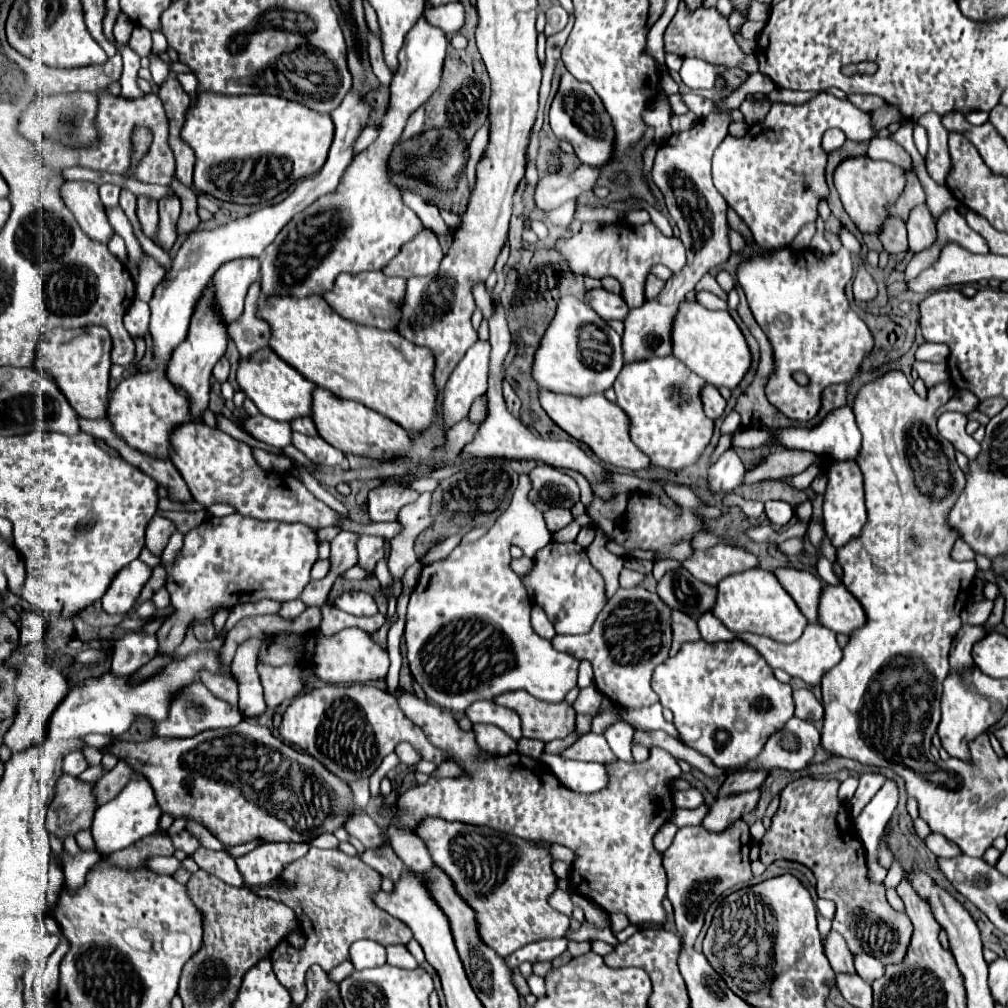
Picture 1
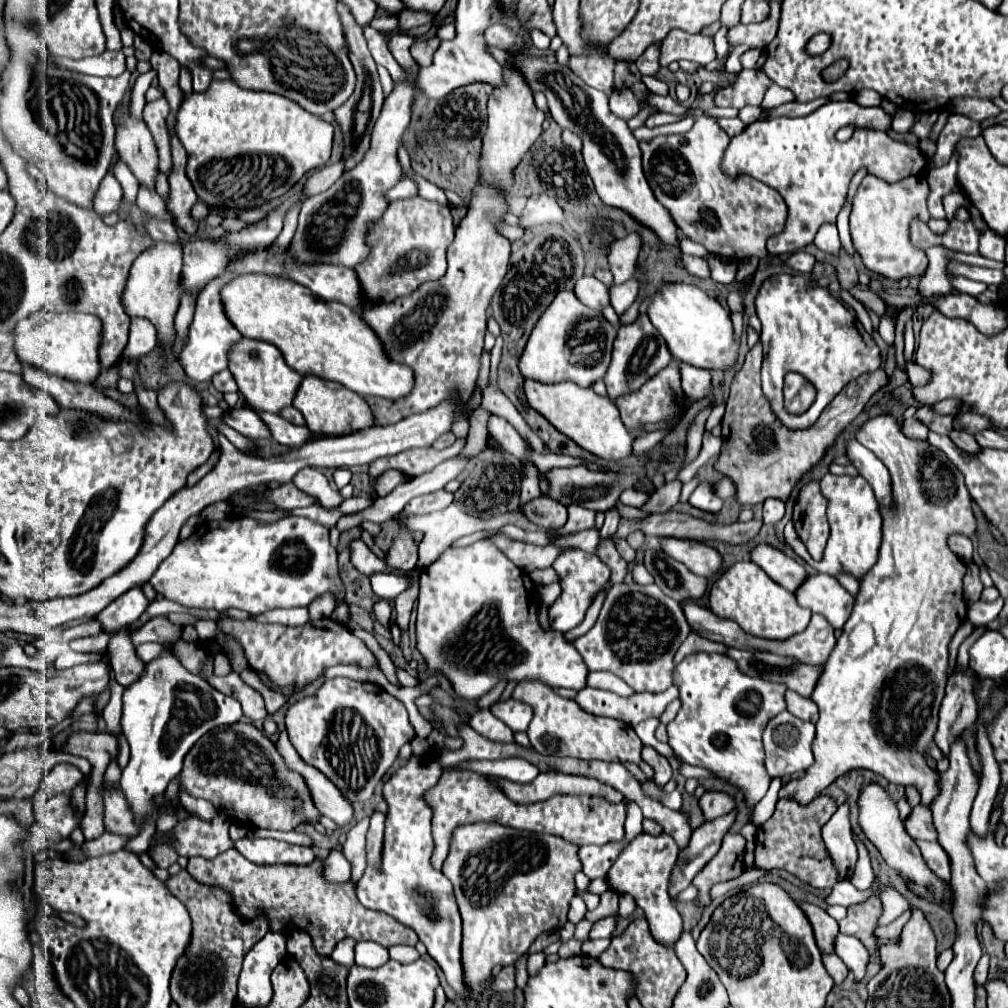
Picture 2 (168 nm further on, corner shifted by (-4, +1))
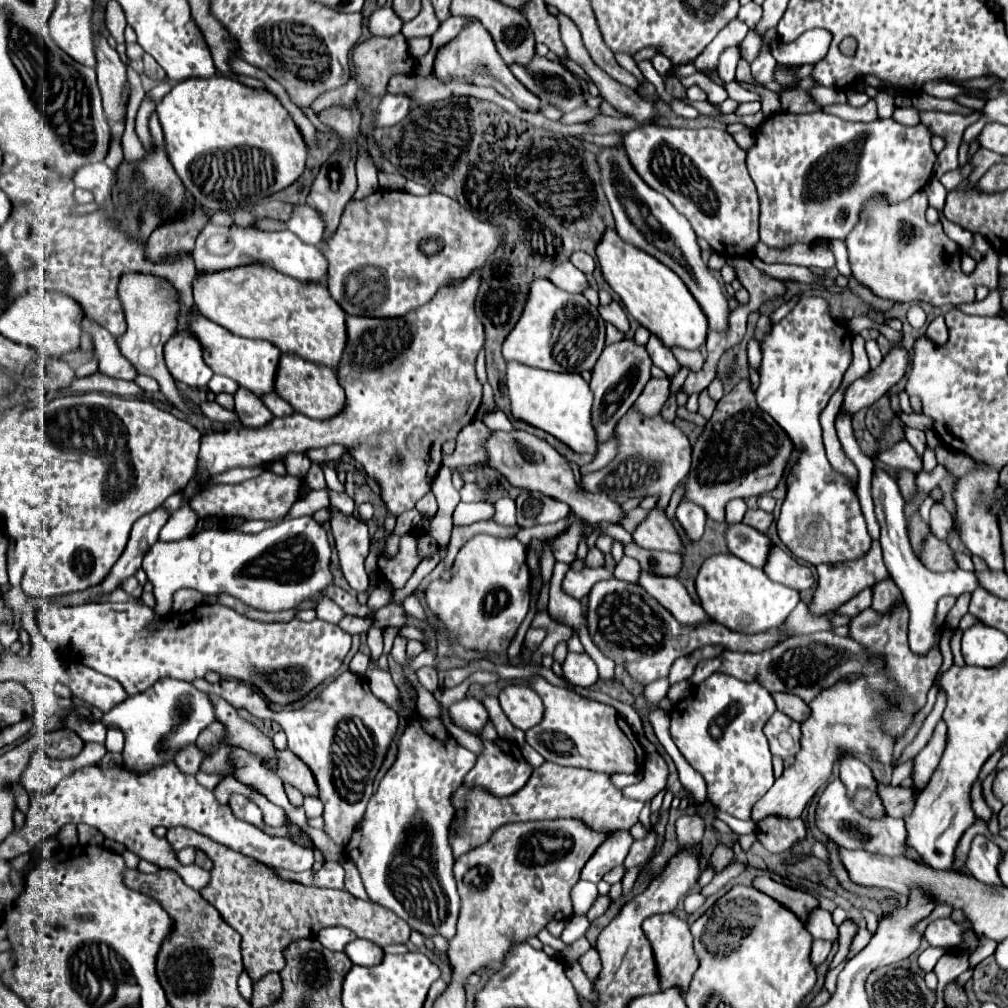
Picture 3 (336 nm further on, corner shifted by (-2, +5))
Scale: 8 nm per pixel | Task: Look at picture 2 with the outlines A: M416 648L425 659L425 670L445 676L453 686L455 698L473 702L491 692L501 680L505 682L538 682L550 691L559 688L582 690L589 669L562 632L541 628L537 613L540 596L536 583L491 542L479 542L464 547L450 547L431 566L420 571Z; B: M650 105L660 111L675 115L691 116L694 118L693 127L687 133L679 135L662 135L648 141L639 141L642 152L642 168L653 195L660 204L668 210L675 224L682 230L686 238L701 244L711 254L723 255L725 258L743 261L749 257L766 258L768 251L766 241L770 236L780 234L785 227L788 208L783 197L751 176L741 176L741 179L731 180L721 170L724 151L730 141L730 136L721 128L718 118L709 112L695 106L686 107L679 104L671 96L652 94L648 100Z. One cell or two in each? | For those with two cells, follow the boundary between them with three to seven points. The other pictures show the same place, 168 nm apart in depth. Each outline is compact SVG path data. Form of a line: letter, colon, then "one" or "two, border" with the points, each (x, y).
A: one
B: one

